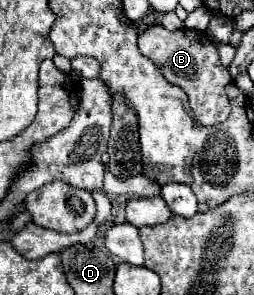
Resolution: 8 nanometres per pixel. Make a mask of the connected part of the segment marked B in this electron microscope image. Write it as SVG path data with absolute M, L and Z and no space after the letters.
M152 25L140 33L138 47L148 59L154 61L154 65L168 79L168 83L184 89L184 93L188 95L194 119L200 125L208 127L208 125L216 125L228 119L230 103L224 93L224 87L232 81L232 77L228 69L220 63L218 49L206 33L192 31L192 29L170 31L162 25Z

